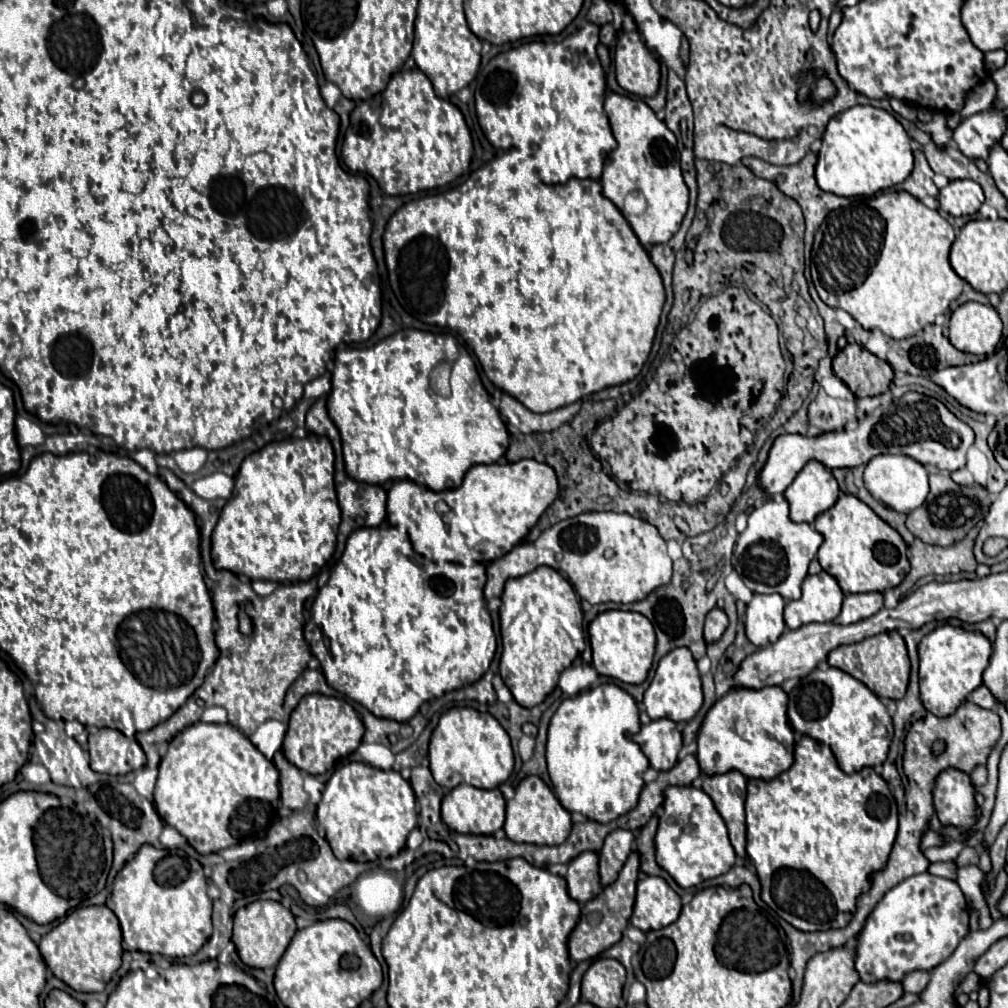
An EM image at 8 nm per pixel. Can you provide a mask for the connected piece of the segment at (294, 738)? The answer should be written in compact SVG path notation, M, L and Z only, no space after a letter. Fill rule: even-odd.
M303 696L291 714L289 730L283 742L283 754L299 770L309 774L325 774L327 770L335 768L341 758L347 758L357 750L363 732L363 722L347 700L333 696Z

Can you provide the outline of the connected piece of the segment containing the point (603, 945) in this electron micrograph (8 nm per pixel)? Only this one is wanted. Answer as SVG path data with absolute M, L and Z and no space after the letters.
M633 850L633 854L629 856L629 860L625 862L623 870L619 872L617 880L613 884L609 884L607 888L603 888L603 892L585 902L581 908L581 920L575 926L571 938L569 938L569 954L575 962L581 960L589 960L599 956L603 950L611 948L615 942L621 940L623 930L629 924L631 912L633 912L633 902L635 902L635 884L637 884L637 874L639 874L639 852Z

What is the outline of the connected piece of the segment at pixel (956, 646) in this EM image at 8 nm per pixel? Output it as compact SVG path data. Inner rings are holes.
M941 624L919 642L919 686L921 702L935 716L949 716L967 696L983 684L981 674L991 658L991 642L981 632L963 630L961 626Z

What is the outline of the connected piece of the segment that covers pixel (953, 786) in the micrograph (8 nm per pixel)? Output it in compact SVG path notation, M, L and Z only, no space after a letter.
M945 770L935 784L933 790L933 804L939 814L941 824L953 824L953 826L971 826L979 812L975 810L975 798L973 798L973 786L965 772L959 770Z

